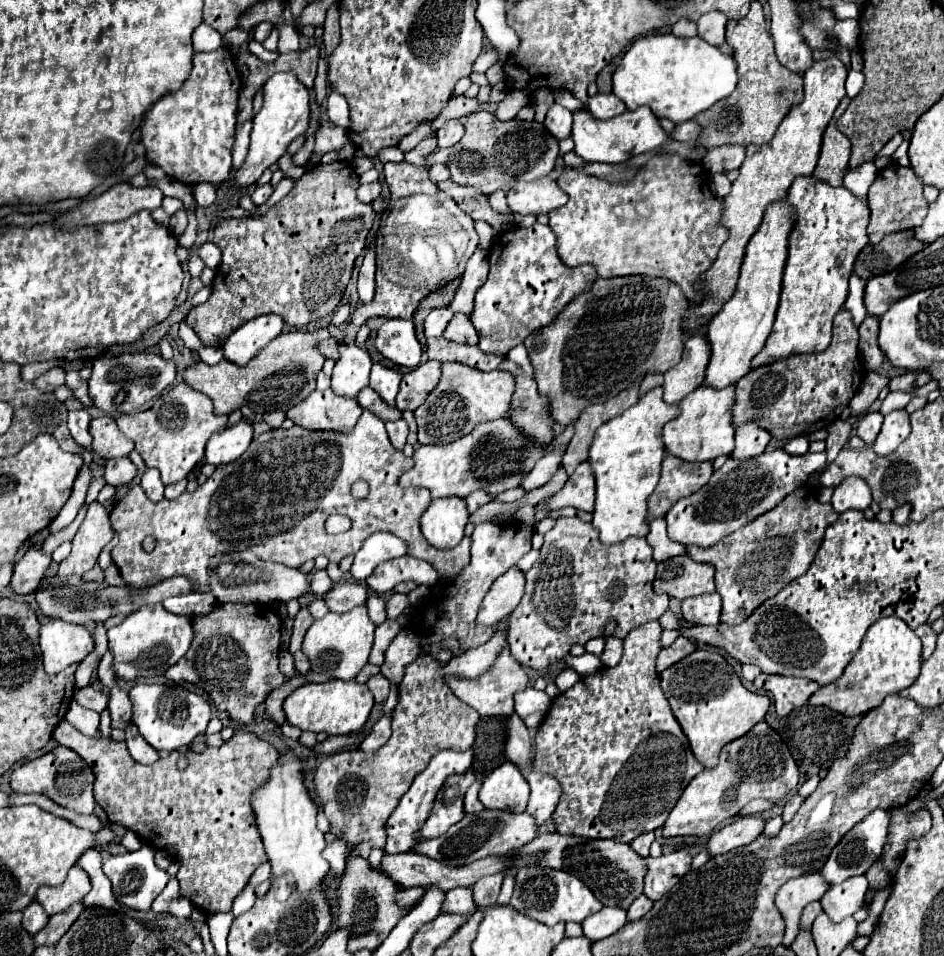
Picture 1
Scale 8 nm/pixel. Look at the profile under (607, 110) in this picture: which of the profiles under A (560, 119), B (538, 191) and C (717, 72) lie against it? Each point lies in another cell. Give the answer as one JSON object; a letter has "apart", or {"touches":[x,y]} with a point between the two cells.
{"A":"apart","B":"apart","C":{"touches":[620,99]}}

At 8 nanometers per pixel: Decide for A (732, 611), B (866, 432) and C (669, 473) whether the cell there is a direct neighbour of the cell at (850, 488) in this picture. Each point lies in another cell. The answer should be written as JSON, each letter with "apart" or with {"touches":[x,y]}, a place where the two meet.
{"A":{"touches":[833,508]},"B":"apart","C":"apart"}

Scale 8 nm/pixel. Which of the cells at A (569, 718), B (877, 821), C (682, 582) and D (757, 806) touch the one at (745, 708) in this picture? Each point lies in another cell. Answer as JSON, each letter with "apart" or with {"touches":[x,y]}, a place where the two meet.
{"A":{"touches":[678,722]},"B":"apart","C":"apart","D":"apart"}

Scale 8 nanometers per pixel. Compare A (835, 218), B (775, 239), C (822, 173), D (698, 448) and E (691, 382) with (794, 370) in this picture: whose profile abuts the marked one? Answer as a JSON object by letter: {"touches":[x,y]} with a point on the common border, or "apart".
{"A":{"touches":[806,353]},"B":{"touches":[742,376]},"C":"apart","D":{"touches":[731,409]},"E":"apart"}

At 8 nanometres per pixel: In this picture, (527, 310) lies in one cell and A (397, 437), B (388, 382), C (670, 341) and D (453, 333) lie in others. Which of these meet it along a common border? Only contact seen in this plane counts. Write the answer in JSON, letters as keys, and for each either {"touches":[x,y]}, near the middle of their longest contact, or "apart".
{"A":"apart","B":"apart","C":{"touches":[560,310]},"D":{"touches":[475,328]}}

